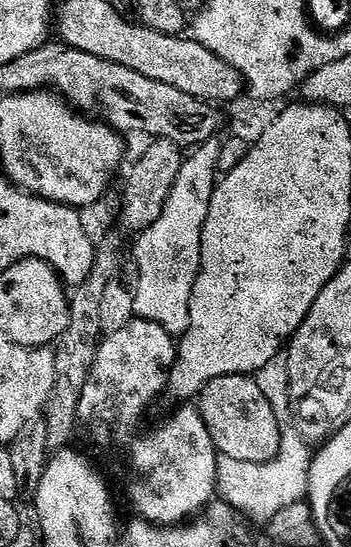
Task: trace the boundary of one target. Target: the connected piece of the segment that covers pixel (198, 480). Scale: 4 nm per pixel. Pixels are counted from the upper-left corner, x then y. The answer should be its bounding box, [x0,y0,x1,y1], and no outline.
[126,405,219,527]

